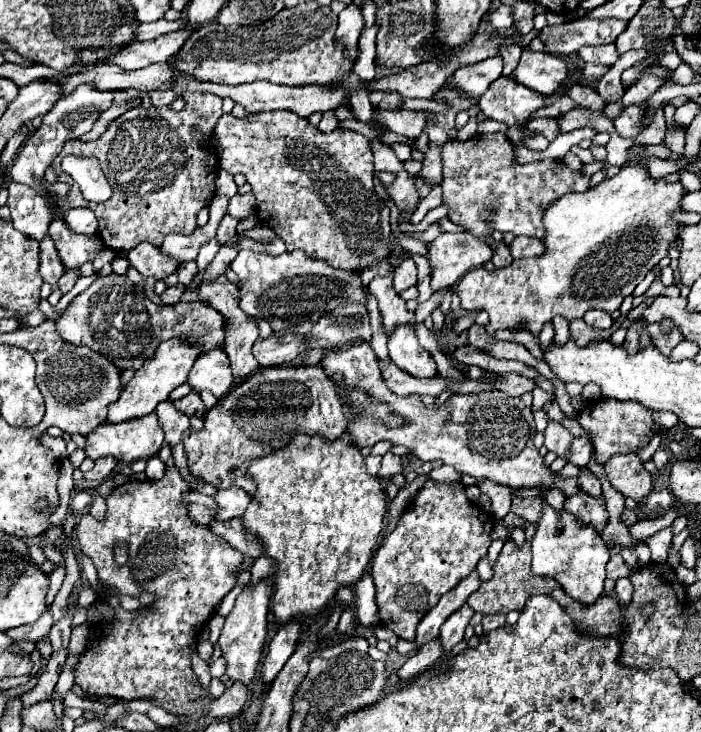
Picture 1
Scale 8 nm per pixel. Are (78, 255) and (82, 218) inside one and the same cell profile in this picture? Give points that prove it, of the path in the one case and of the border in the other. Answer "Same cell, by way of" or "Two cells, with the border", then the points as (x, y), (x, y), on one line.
Two cells, with the border (59, 214), (61, 218), (65, 221), (65, 224), (74, 233), (84, 235), (97, 234)

